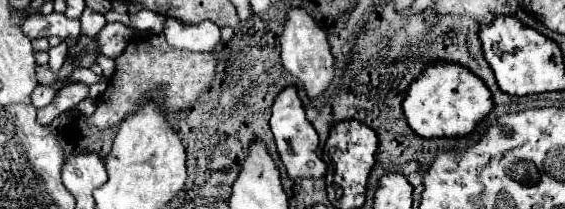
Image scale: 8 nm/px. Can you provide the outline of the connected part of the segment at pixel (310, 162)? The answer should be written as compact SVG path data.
M287 87L275 99L273 115L271 115L271 131L275 135L279 157L281 157L283 165L285 165L287 175L291 177L291 181L299 181L299 179L323 179L325 177L327 165L315 153L317 145L319 145L317 131L305 119L305 109L303 109L301 99L297 97L297 89L295 87Z

